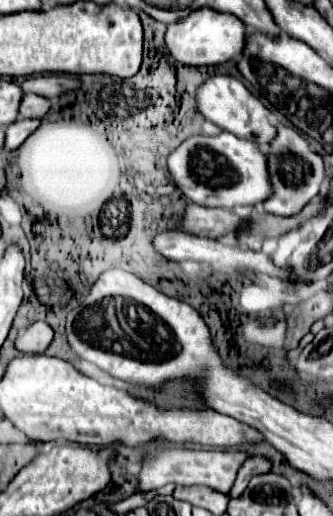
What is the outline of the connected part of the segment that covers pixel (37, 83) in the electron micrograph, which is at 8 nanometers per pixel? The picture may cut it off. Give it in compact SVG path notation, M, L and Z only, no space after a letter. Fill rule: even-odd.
M37 76L37 78L27 78L21 88L23 92L33 92L39 94L43 98L55 98L59 96L63 90L73 90L79 86L79 80L67 78L67 76Z

